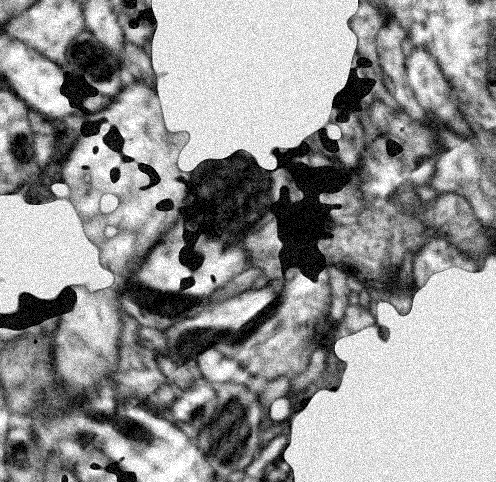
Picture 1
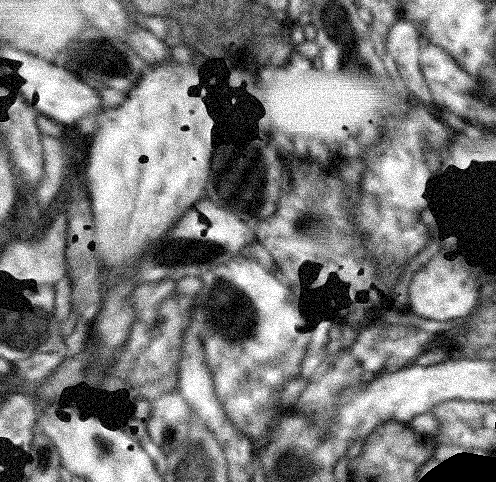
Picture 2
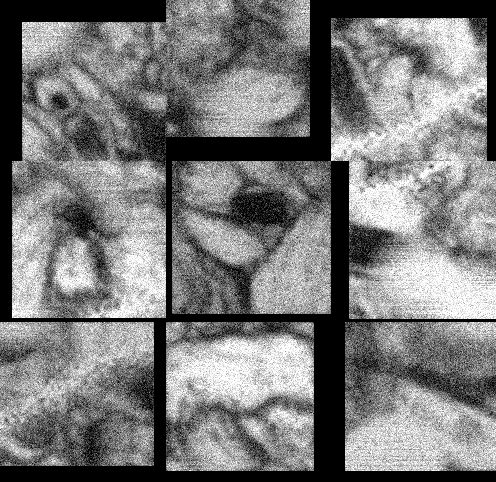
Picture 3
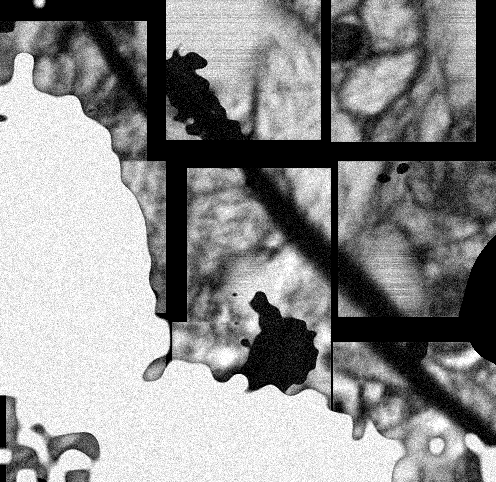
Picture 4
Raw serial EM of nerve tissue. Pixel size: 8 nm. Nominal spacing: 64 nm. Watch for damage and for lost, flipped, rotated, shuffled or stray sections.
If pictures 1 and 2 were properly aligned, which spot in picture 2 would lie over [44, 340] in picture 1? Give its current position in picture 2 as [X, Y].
[67, 369]

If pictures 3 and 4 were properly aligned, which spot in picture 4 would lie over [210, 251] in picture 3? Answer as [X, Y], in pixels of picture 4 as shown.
[396, 94]

